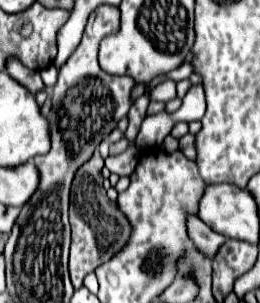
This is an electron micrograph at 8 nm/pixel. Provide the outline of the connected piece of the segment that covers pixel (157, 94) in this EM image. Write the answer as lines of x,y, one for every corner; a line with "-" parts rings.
163,80
157,86
145,84
145,90
149,92
149,98
151,100
157,100
157,102
169,102
169,100
173,100
177,96
175,82
173,80

